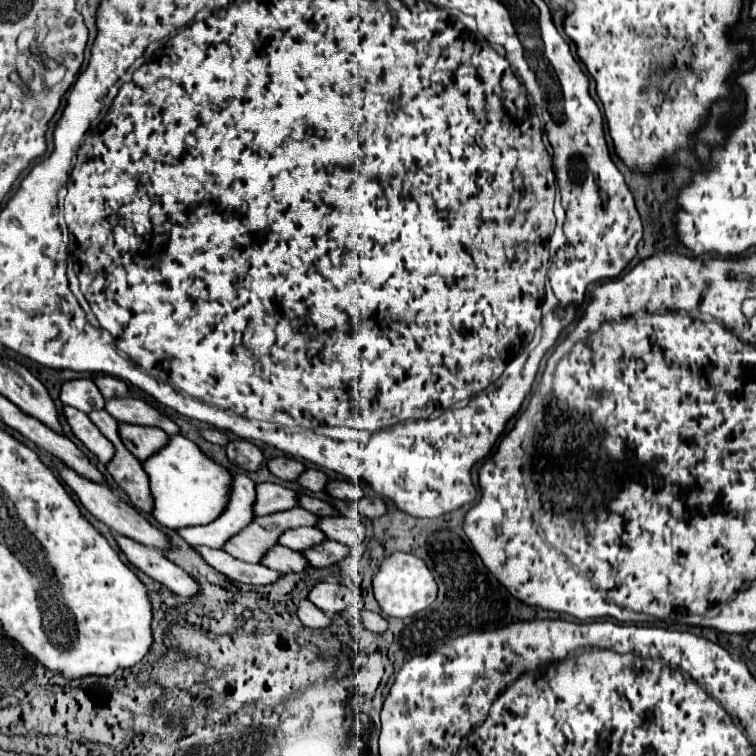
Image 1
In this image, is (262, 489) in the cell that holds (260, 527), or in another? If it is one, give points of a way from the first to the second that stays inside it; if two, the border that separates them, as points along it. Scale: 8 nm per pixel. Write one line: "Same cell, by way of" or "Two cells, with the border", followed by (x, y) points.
Two cells, with the border (256, 517), (268, 516), (269, 514), (276, 514), (279, 512), (284, 512), (285, 510), (292, 510), (293, 508), (298, 507)

